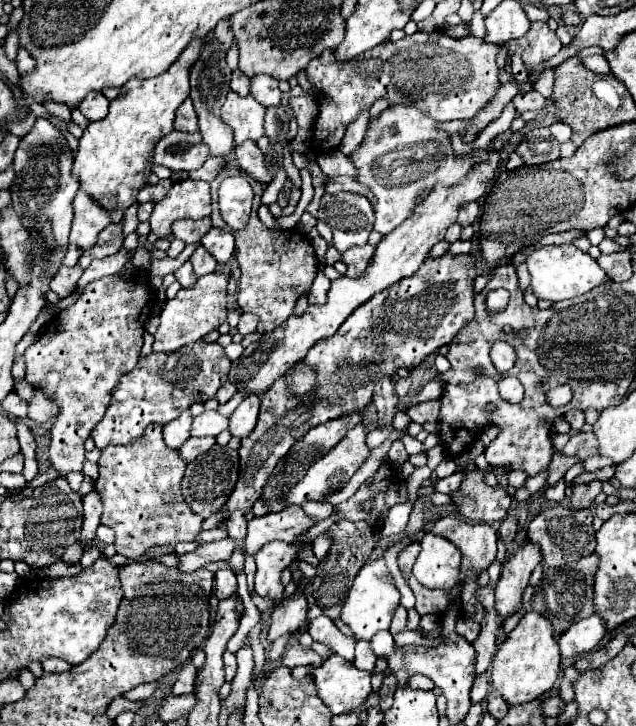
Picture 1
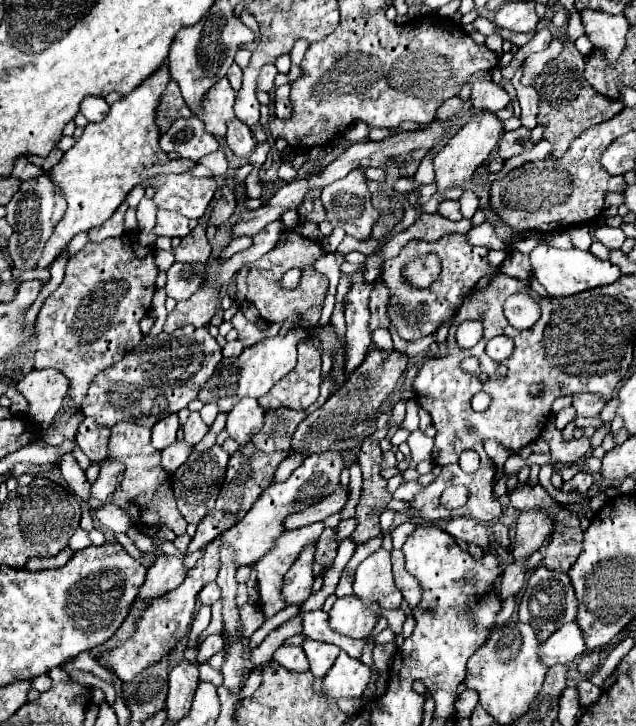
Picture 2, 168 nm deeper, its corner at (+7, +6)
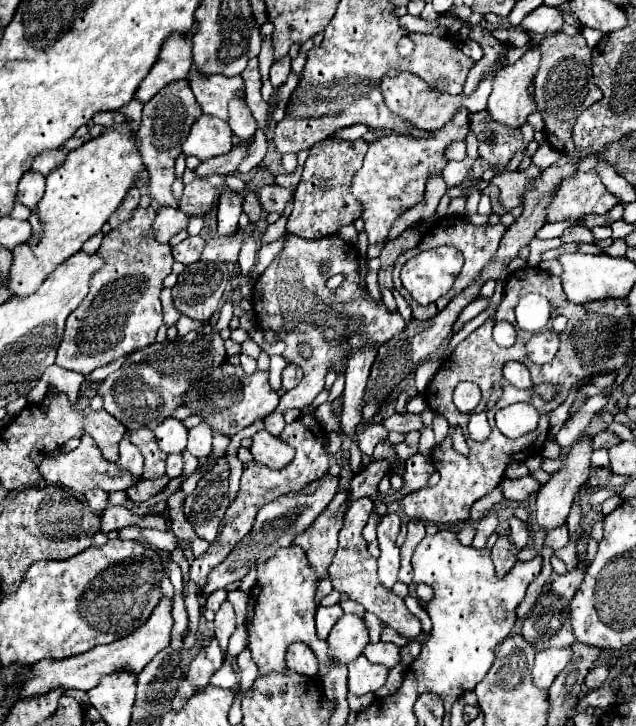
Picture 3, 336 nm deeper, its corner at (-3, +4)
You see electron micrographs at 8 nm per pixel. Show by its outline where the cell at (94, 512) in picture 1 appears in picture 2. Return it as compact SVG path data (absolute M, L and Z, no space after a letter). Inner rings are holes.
M118 462L104 464L100 468L100 474L98 474L96 482L92 482L92 486L90 486L90 500L106 502L106 498L120 484L120 478L122 478L122 464L118 464Z

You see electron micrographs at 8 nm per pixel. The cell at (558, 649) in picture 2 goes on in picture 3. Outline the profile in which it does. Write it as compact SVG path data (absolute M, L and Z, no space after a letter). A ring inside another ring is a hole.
M548 648L536 654L536 664L532 668L532 680L540 690L548 690L554 678L560 674L560 670L566 668L566 664L572 658L570 648Z

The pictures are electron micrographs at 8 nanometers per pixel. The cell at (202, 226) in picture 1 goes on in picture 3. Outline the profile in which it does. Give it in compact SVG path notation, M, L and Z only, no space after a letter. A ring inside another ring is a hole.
M160 206L156 212L156 220L152 224L152 230L154 230L154 238L160 244L168 244L168 240L174 234L178 234L180 230L184 230L186 226L188 226L188 216L182 210Z

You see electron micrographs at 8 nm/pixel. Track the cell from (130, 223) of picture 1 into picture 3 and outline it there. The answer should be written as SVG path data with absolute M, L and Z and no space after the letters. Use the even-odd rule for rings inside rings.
M186 80L170 82L168 86L164 86L164 90L160 90L160 94L156 94L150 102L144 104L144 116L142 116L142 124L136 138L140 142L140 158L150 172L150 184L148 184L150 196L160 206L178 208L178 200L172 196L172 182L176 178L174 162L182 152L184 138L188 138L192 124L200 116L202 116L202 110Z

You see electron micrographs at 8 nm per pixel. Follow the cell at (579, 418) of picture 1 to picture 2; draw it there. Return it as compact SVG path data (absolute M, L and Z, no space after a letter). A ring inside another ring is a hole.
M576 394L572 406L578 416L596 416L604 408L604 400L596 394Z

